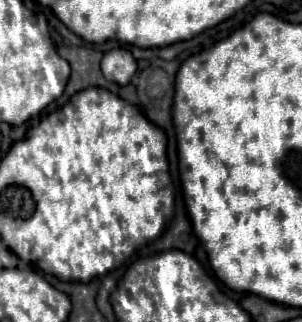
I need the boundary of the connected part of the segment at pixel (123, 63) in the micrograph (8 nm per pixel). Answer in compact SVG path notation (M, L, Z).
M114 48L104 54L100 68L106 80L124 86L130 82L130 76L136 72L136 62L126 48Z

